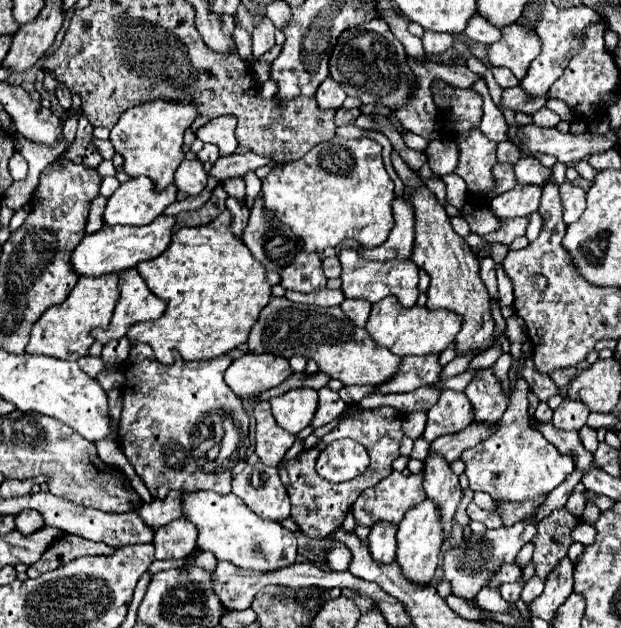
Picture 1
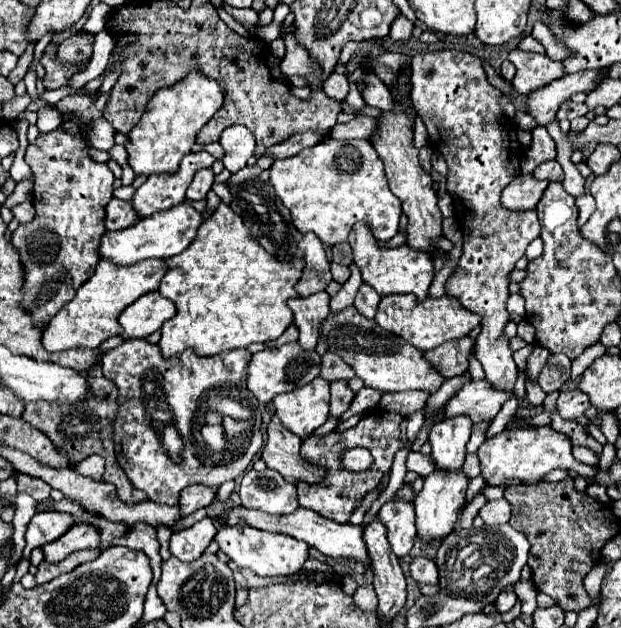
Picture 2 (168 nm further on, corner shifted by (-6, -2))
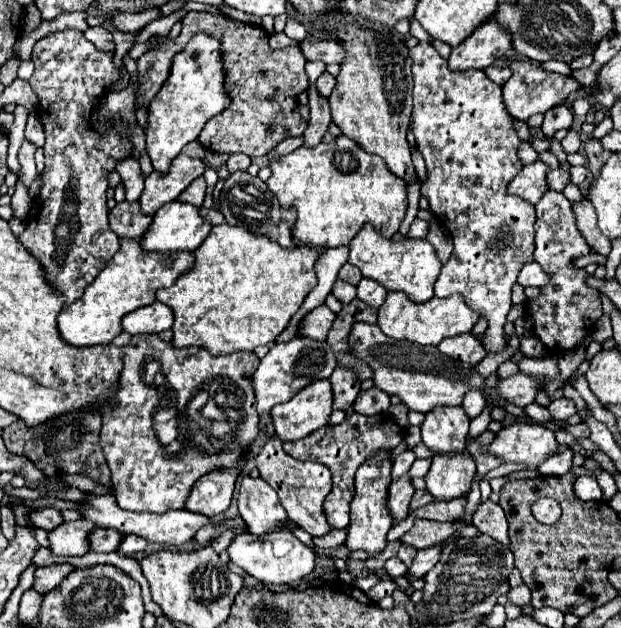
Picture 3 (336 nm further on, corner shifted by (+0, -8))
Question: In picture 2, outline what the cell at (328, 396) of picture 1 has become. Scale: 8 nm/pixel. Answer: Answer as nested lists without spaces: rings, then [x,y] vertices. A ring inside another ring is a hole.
[[[337,380],[331,384],[331,416],[333,418],[339,418],[347,412],[347,408],[351,406],[353,402],[353,392],[351,388],[347,386],[347,380]]]

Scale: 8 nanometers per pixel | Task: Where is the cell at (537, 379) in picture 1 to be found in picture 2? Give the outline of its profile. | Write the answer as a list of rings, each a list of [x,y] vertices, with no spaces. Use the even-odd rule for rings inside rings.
[[[537,346],[537,348],[533,350],[533,354],[527,358],[527,370],[525,370],[525,374],[529,376],[529,380],[531,380],[533,384],[539,382],[539,374],[541,374],[541,370],[545,368],[547,358],[549,358],[549,350],[545,350],[545,348],[541,348],[541,346]]]

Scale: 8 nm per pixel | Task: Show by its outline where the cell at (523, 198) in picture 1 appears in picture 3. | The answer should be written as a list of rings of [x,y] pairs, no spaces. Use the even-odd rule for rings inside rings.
[[[535,160],[533,164],[527,164],[509,184],[509,192],[511,194],[517,194],[525,200],[529,200],[531,204],[537,204],[539,198],[549,190],[547,188],[547,182],[545,182],[545,176],[551,168],[541,162],[541,160]]]

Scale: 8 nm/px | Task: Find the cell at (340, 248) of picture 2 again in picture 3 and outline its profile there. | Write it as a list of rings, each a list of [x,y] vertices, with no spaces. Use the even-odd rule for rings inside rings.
[[[348,262],[342,266],[338,274],[338,278],[345,282],[351,283],[357,281],[355,286],[357,286],[362,277],[360,270]]]

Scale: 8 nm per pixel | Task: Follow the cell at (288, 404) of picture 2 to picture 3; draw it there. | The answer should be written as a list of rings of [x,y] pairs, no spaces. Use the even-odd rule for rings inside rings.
[[[317,380],[295,394],[289,402],[271,410],[275,434],[281,442],[299,440],[313,430],[327,426],[333,412],[333,392],[329,380]]]

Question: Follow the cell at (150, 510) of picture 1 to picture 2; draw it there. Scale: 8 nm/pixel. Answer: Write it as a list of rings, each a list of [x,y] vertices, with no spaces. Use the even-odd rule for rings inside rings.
[[[195,484],[195,486],[189,486],[189,488],[181,490],[181,498],[179,498],[181,516],[189,516],[195,510],[205,508],[213,498],[215,498],[215,490],[207,488],[207,486],[201,486],[201,484]]]

